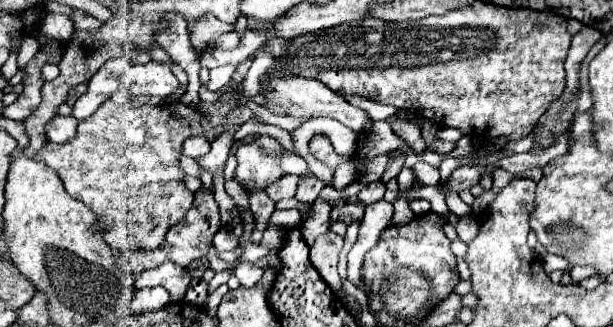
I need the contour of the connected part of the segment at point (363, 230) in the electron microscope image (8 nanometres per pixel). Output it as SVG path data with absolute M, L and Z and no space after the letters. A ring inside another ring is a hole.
M379 201L365 207L365 215L361 221L359 237L349 253L349 265L347 265L347 277L351 283L355 283L359 289L365 291L365 285L361 283L361 265L363 265L363 254L379 240L379 233L383 227L391 223L393 217L393 205L387 201ZM369 211L377 211L371 213Z

